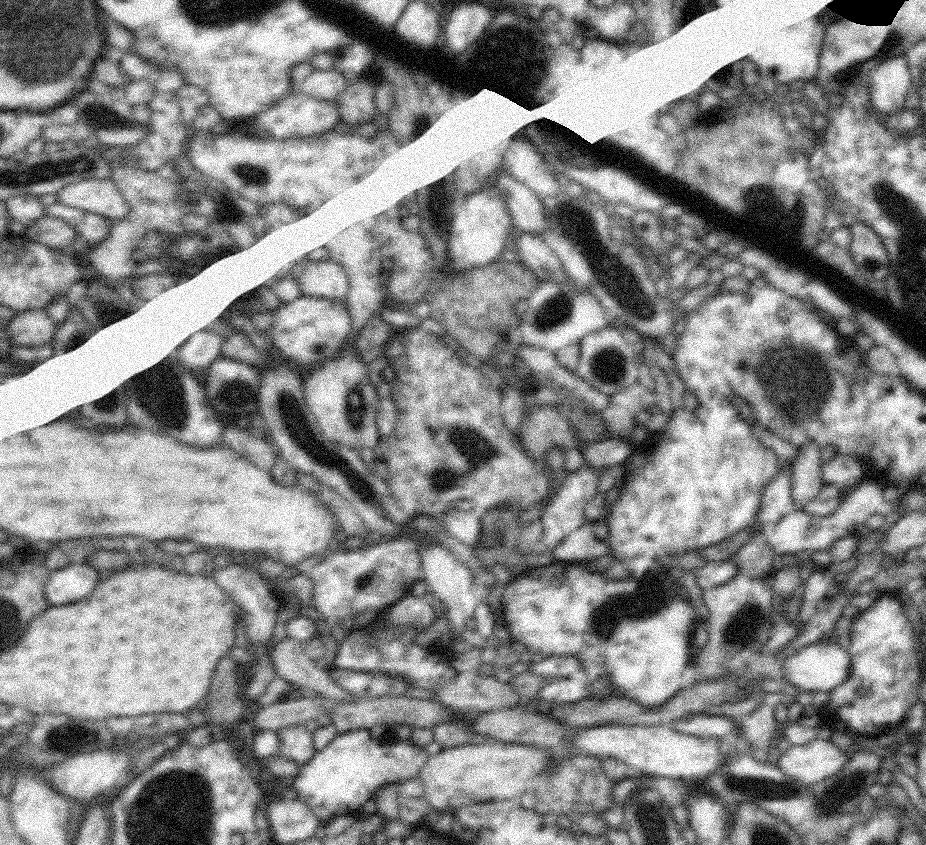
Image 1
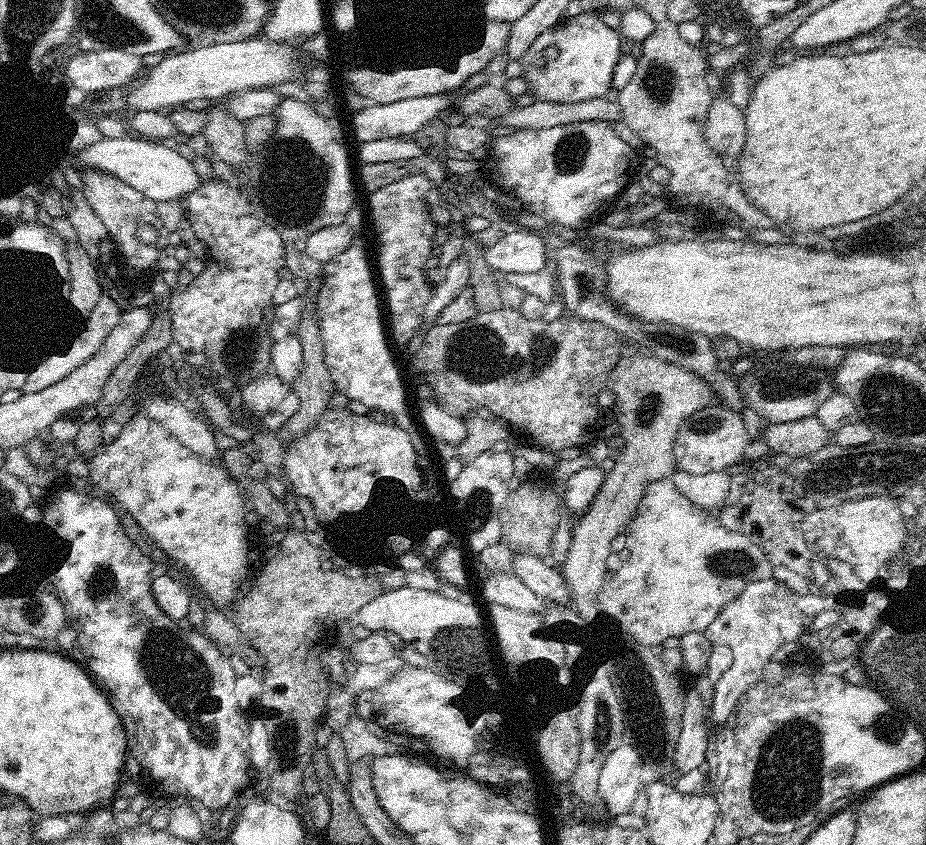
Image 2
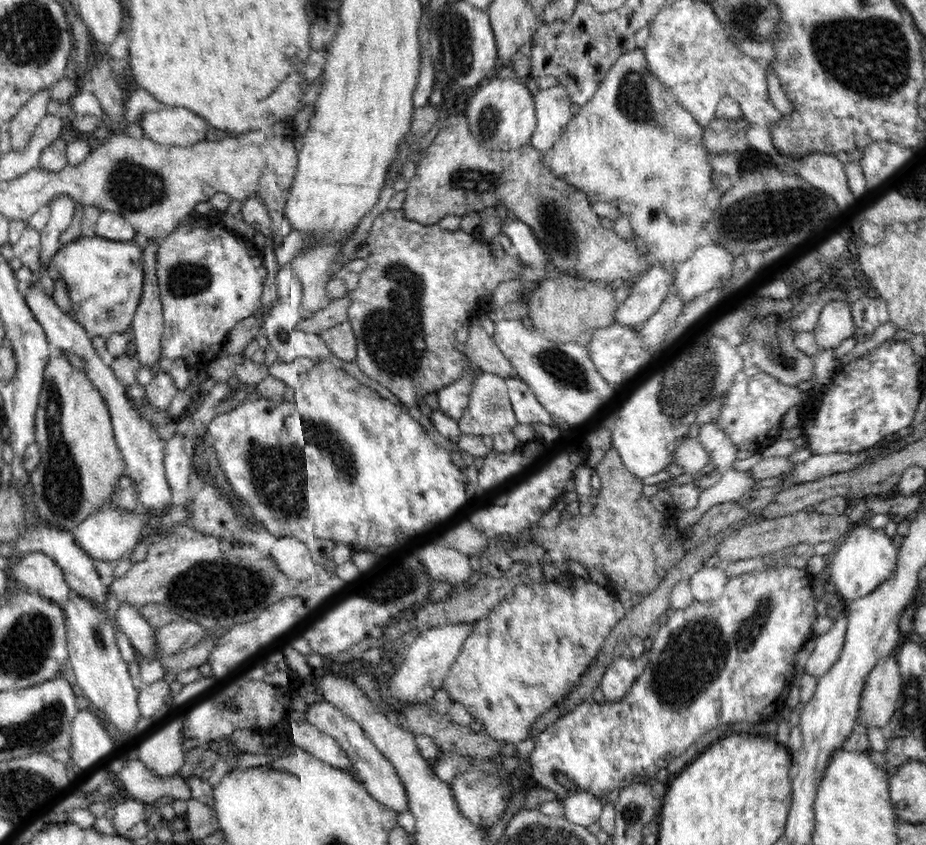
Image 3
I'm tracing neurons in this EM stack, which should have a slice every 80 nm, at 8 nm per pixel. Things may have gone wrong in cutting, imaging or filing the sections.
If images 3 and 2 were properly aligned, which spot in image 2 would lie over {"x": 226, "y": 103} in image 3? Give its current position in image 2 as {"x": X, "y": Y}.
{"x": 757, "y": 160}

